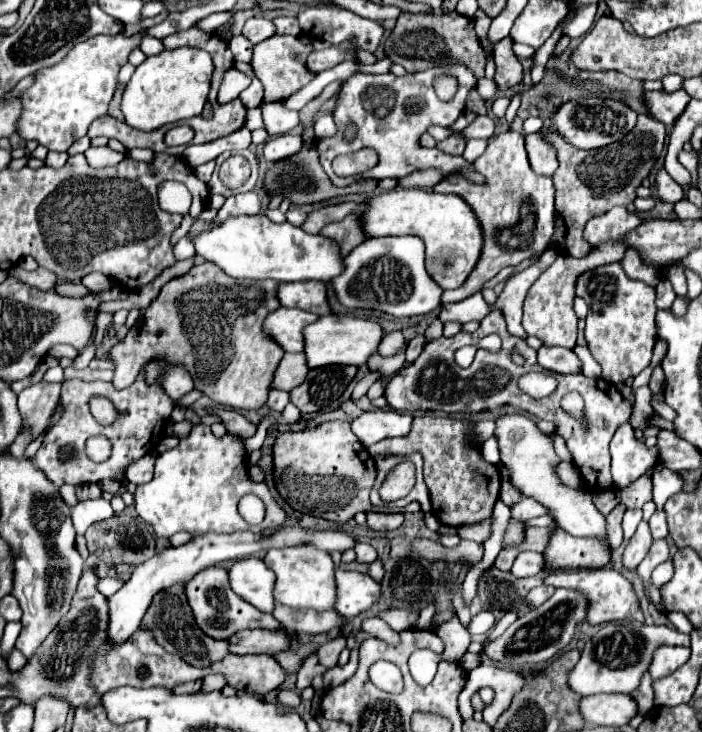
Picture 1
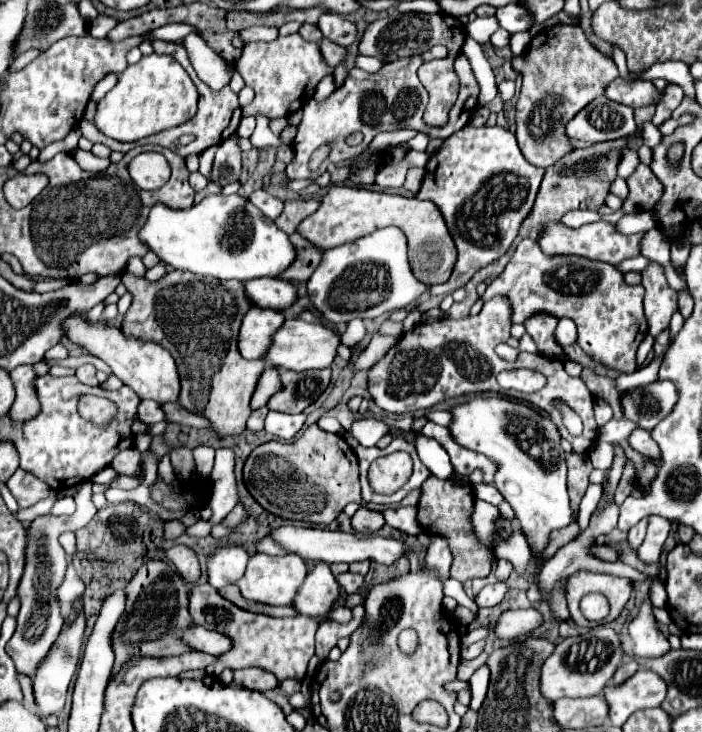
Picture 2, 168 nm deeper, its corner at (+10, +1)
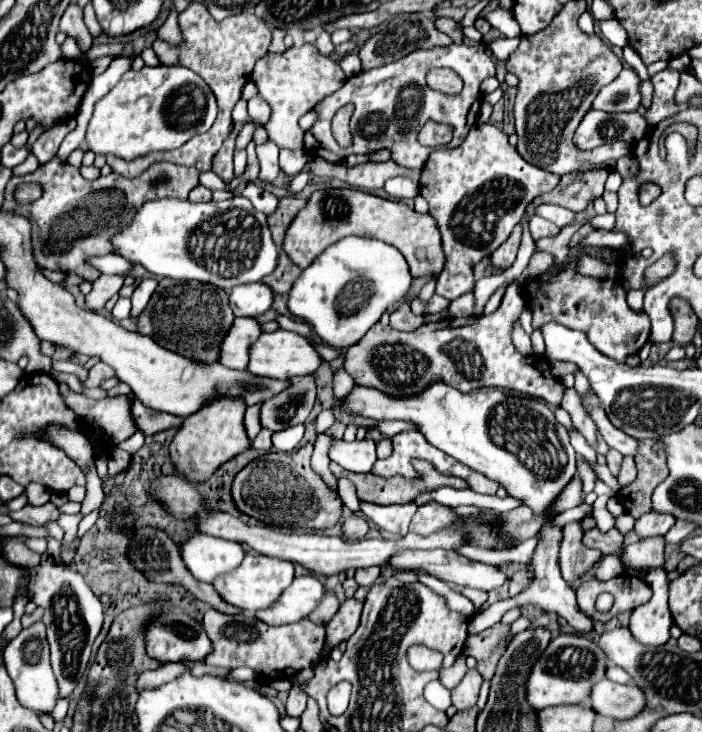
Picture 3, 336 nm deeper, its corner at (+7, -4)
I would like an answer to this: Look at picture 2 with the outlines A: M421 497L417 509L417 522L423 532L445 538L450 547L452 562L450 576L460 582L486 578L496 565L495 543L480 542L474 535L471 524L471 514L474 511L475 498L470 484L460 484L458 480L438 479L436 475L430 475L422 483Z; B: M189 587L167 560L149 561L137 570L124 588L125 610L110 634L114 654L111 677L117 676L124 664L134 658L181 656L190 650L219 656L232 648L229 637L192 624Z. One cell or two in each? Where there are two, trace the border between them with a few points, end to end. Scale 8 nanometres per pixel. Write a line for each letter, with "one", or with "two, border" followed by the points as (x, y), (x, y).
A: one
B: two, border (192, 624), (181, 632), (180, 637), (181, 641), (190, 649)

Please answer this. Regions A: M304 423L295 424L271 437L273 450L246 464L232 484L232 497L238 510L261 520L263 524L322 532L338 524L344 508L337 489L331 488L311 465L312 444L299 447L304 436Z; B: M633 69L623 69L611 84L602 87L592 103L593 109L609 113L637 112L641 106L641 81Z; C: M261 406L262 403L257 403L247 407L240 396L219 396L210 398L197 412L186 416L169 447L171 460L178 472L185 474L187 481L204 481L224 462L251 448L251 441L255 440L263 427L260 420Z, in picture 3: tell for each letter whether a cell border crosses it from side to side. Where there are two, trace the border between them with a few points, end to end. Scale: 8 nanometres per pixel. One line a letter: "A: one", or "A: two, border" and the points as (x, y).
A: two, border (298, 447), (291, 451), (273, 450)
B: one
C: two, border (247, 407), (243, 415), (243, 425), (244, 431), (251, 440)

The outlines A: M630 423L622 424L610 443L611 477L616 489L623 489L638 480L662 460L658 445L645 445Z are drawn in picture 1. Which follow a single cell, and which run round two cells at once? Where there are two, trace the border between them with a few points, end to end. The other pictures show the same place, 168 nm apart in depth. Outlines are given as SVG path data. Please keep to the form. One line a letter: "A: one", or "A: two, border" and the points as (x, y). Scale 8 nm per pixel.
A: one

